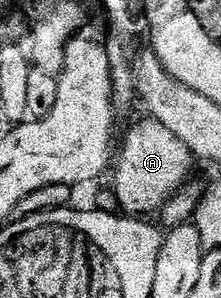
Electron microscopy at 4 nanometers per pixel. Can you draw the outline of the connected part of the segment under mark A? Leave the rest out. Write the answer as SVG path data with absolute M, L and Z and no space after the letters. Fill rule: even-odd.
M143 117L143 120L128 131L116 165L113 188L117 195L117 204L126 214L139 217L160 210L170 197L188 184L189 175L193 165L195 166L195 158L190 149L164 127L163 123Z

